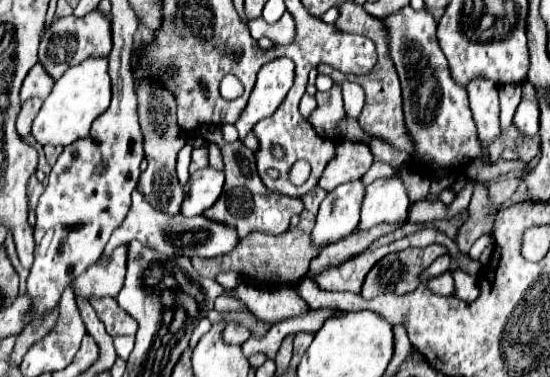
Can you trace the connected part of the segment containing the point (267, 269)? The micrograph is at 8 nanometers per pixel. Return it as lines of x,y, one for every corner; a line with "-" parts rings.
295,229
295,231
285,231
277,237
273,235
265,235
265,233
251,233
245,239
239,241
239,245
235,247
235,251
227,253
227,255
219,255
213,259
191,259
195,271
201,277
209,277
215,279
219,273
227,273
227,271
235,271
237,275
245,277
245,279
253,279
253,283
261,281
267,285
279,285
279,287
293,287
297,285
309,269
309,261
317,255
317,249
311,247
311,239
305,231

